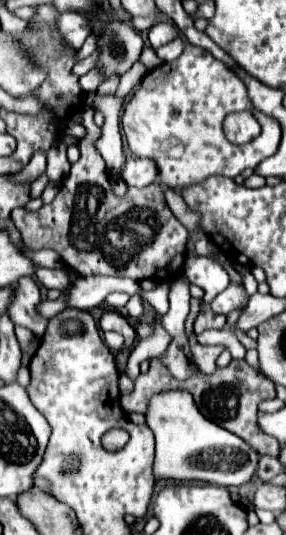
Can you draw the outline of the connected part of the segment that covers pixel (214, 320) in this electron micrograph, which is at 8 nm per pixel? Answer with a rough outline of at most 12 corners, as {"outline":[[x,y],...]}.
{"outline":[[202,304],[194,332],[224,328],[226,316],[214,314],[210,304]]}

